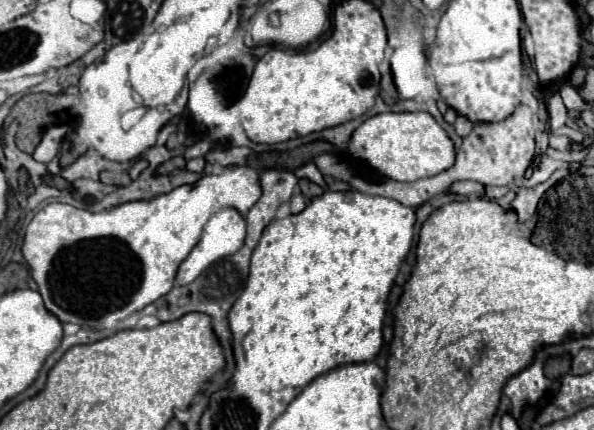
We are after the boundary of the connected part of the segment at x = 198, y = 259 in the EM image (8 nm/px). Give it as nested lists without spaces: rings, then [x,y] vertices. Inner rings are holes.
[[[237,209],[217,211],[203,227],[201,239],[179,265],[175,275],[177,285],[187,285],[197,279],[213,261],[237,253],[245,241],[245,217]]]

